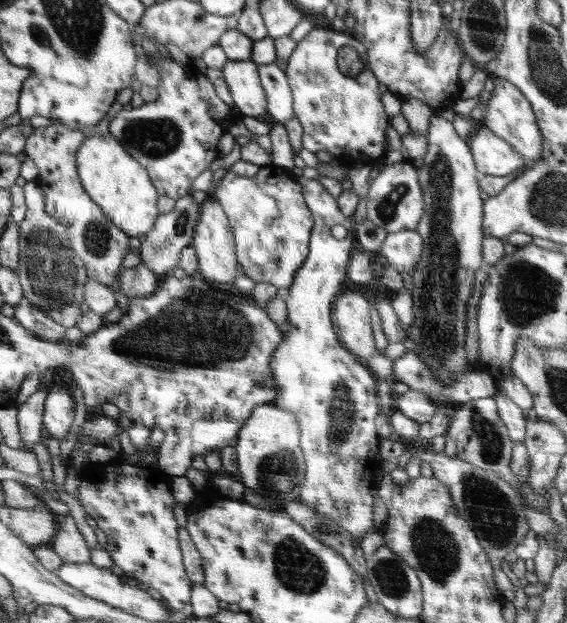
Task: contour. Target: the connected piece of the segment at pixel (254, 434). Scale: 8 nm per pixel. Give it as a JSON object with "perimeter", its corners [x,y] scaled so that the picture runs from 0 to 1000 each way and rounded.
{"perimeter":[[[483,645],[455,650],[420,695],[420,709],[413,716],[420,743],[416,764],[432,782],[446,785],[446,791],[453,791],[467,807],[481,815],[499,817],[504,807],[526,803],[534,775],[538,742],[527,709],[527,681],[513,661],[496,658]]]}

